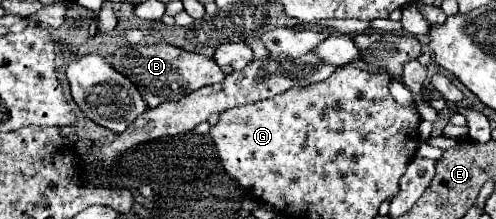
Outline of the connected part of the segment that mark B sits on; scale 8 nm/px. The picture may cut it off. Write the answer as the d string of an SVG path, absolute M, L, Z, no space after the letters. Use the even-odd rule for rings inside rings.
M168 43L116 47L112 53L110 65L118 73L124 73L124 77L128 77L136 85L136 89L140 91L140 95L148 107L158 107L164 101L178 101L180 97L186 97L188 93L192 93L200 87L220 83L224 79L224 73L212 59L208 59L200 53L184 51L184 49L168 45Z

